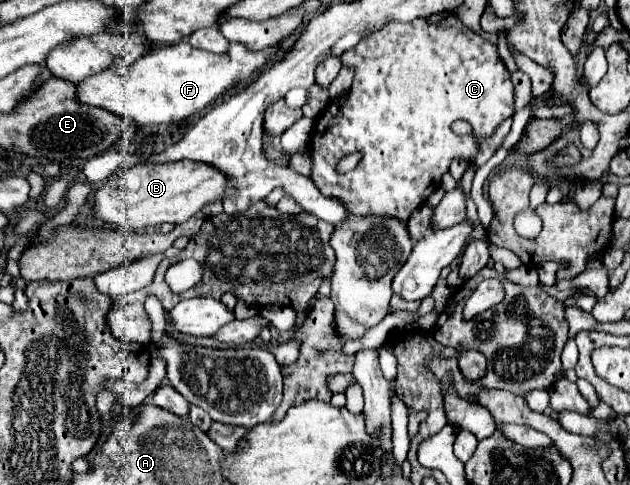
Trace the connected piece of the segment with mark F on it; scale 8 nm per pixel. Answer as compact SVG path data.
M187 42L169 44L165 48L151 50L131 66L119 62L107 72L99 72L99 76L91 76L91 80L79 82L77 100L107 108L117 116L131 116L139 126L179 122L219 100L229 88L239 86L259 74L269 62L277 60L279 48L281 42L261 50L251 50L241 42L231 42L229 52L213 54L201 48L193 48Z

